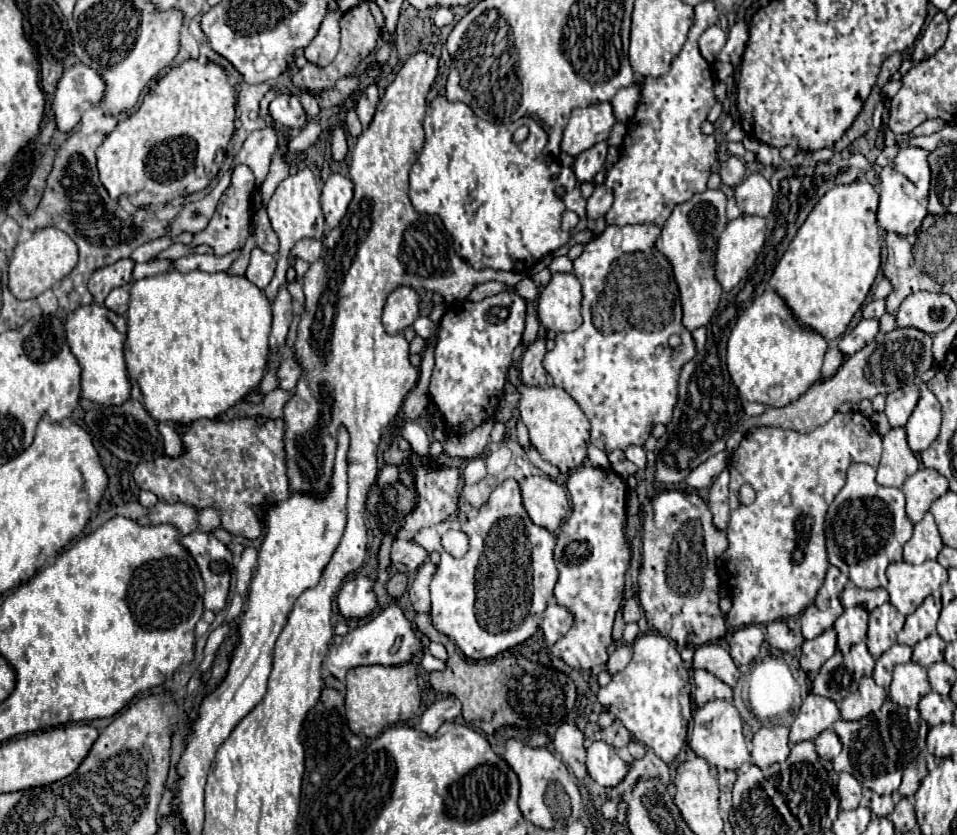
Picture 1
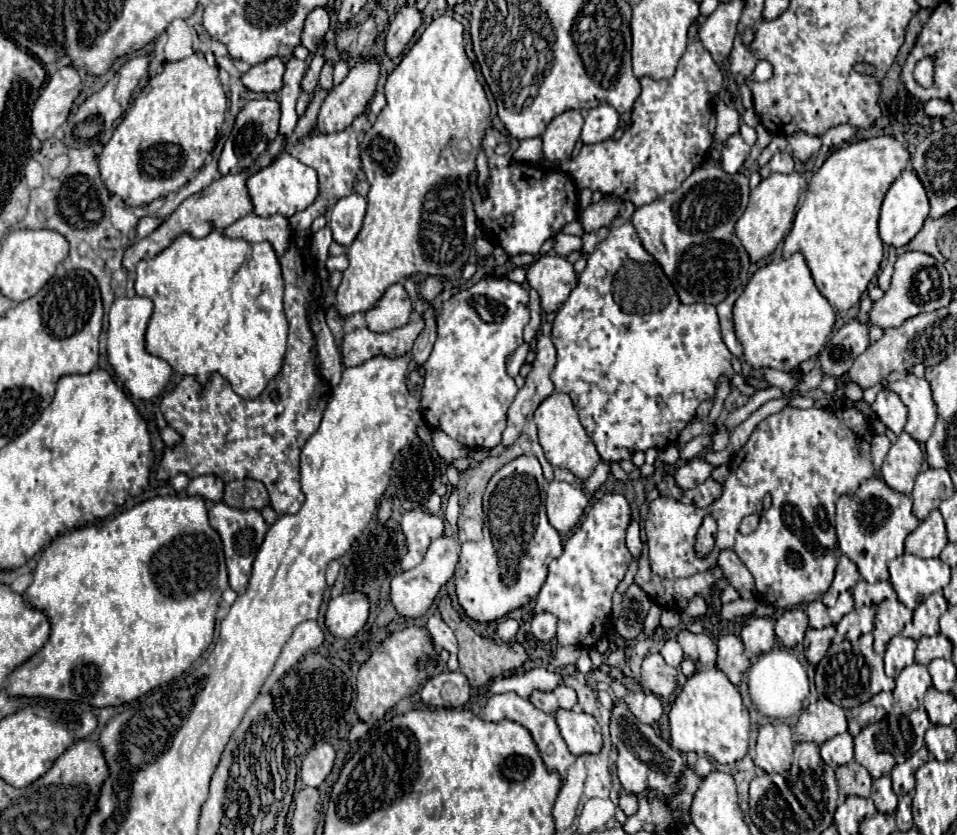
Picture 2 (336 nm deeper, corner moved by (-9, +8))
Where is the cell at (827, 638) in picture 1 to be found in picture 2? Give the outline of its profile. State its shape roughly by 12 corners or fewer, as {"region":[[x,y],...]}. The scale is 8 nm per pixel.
{"region":[[836,627],[808,629],[806,655],[810,665],[826,655]]}

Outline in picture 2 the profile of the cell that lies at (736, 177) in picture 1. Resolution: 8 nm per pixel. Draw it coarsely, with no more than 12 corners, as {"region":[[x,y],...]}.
{"region":[[740,135],[724,143],[720,165],[738,173],[748,155]]}

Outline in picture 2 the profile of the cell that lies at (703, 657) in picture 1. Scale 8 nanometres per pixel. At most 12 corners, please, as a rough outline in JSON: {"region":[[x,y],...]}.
{"region":[[740,637],[718,641],[718,669],[740,685],[750,667]]}

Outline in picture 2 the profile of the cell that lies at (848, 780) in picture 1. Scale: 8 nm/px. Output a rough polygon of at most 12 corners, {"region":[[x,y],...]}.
{"region":[[856,761],[836,767],[840,795],[868,797],[870,773]]}

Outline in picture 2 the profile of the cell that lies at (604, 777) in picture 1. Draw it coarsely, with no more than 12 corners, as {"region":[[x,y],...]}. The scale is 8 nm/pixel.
{"region":[[580,709],[558,711],[572,755],[598,755],[602,729]]}

